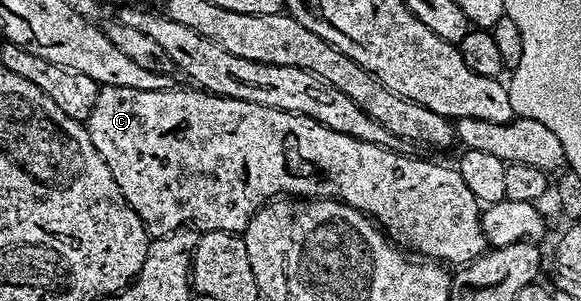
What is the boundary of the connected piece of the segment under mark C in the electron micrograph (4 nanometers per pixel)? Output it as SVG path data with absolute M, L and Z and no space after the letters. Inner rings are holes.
M101 86L97 90L95 104L91 106L88 117L84 121L84 126L89 131L89 137L95 150L99 150L103 162L107 162L107 170L111 170L123 198L127 198L127 202L139 214L139 218L145 224L145 233L150 238L172 236L186 226L198 233L235 232L241 234L244 233L250 218L258 209L264 207L270 200L280 197L282 194L288 194L293 198L342 200L347 206L364 212L370 220L380 225L394 245L405 250L414 248L415 251L425 255L422 257L433 262L450 260L451 263L455 264L454 266L465 266L486 251L487 241L485 235L481 233L482 209L479 207L475 194L471 194L471 190L467 190L467 182L463 182L456 167L449 165L448 168L445 164L436 164L435 161L424 160L421 156L404 156L401 152L392 152L394 150L392 147L372 144L354 136L341 134L339 130L331 130L327 126L315 122L315 118L304 116L298 112L279 110L230 96L214 96L211 92L198 90L193 86L188 87L170 86L163 90L131 90L123 86Z

